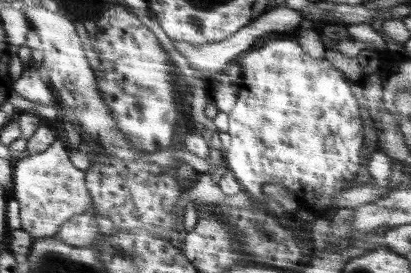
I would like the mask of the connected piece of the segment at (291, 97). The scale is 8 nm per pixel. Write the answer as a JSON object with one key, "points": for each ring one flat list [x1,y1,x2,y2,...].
{"points":[[271,37,264,41,267,41,265,45,253,47,239,58,243,67,238,80,241,83,237,82,241,97,228,113,227,133,231,135,231,143,223,154,225,166,252,199,267,201,261,187,265,183,281,183,295,195,299,207,311,211,311,215,330,217,338,209,333,199,353,187,361,165,367,166,372,154,369,147,365,147,365,125,357,97,345,73,327,63,324,55,321,59,310,57,299,40,291,37]]}

